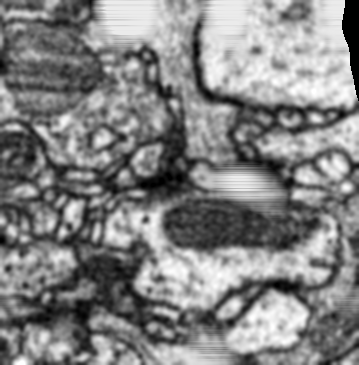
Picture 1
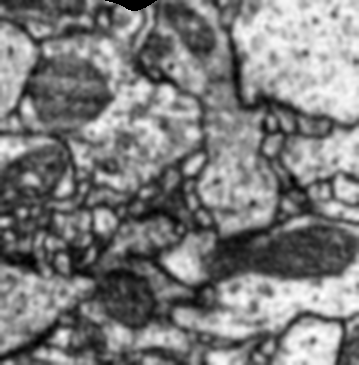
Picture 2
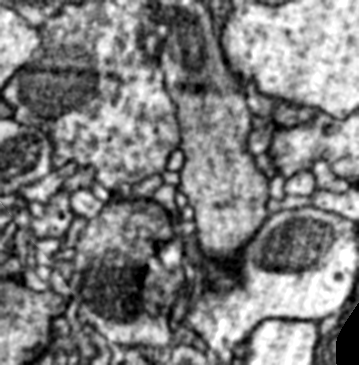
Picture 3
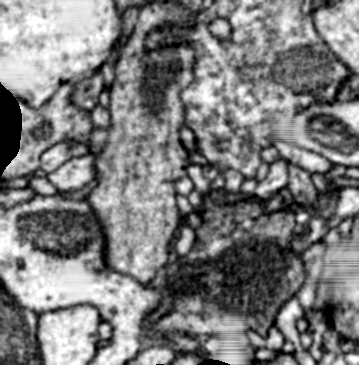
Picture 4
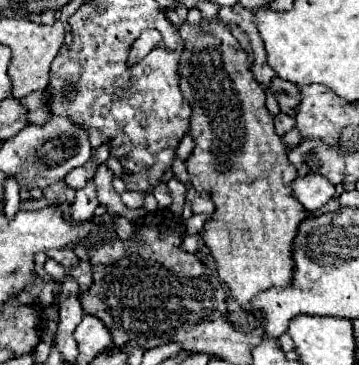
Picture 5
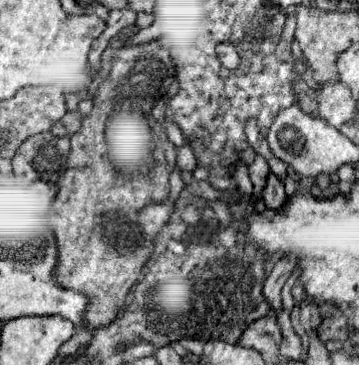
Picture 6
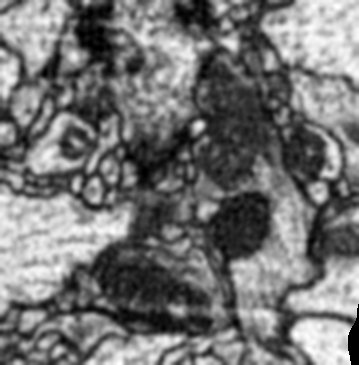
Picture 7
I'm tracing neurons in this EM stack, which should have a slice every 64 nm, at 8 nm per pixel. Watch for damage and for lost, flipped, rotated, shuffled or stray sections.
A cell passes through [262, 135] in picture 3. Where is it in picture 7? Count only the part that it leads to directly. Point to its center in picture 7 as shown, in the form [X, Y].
[282, 116]

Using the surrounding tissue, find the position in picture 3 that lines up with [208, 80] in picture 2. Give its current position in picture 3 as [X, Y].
[191, 79]

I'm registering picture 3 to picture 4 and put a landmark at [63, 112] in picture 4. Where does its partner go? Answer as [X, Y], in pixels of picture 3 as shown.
[312, 119]

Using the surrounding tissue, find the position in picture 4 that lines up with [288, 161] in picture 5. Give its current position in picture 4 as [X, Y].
[96, 147]

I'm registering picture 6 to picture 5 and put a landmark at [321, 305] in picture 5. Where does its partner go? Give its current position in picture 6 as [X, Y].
[40, 307]

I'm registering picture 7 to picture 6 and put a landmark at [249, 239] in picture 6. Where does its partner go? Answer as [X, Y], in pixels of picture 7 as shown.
[115, 238]

